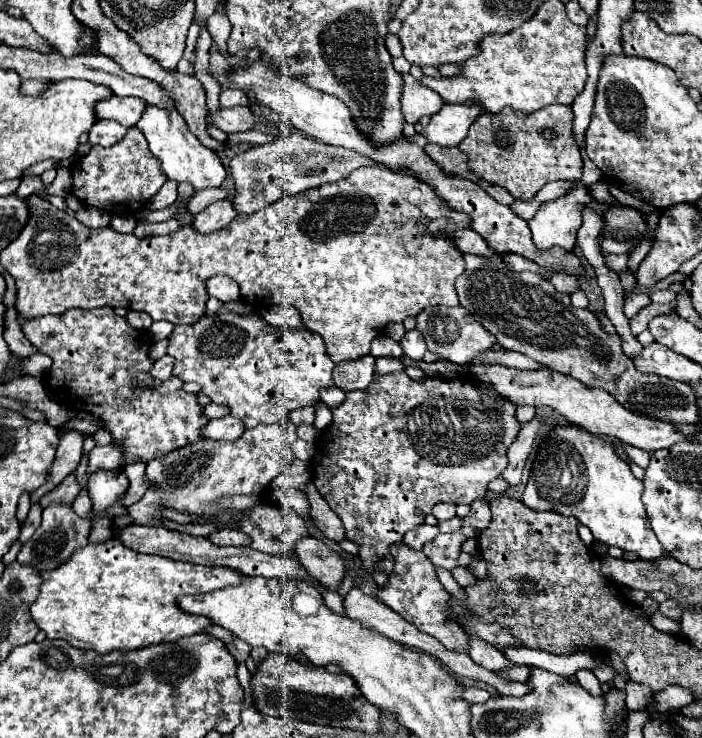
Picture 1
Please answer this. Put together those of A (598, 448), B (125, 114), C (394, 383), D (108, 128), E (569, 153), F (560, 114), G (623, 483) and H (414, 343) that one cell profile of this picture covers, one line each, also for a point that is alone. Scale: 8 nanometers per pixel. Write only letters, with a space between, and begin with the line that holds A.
A G
B
C
D
E F
H

